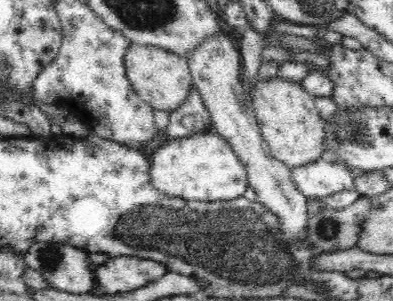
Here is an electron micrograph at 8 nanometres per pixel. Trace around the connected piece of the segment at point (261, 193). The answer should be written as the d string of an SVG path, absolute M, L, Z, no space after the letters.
M215 34L191 51L186 59L189 63L193 86L199 90L205 106L212 117L212 130L220 133L237 157L245 164L248 185L257 193L258 202L274 213L279 220L282 238L287 241L308 239L307 198L291 180L291 168L279 161L263 139L253 109L244 103L244 83L242 82L242 53L233 45L233 39L223 34Z

